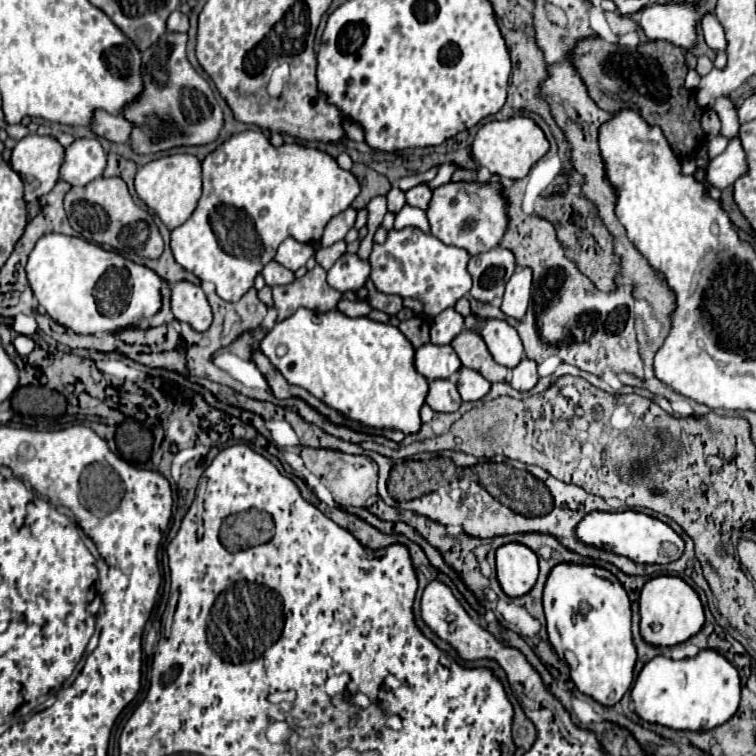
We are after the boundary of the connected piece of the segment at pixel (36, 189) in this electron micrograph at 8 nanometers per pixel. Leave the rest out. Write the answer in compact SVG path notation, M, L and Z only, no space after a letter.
M26 135L16 143L10 165L24 181L26 201L40 199L56 185L62 161L64 147L54 137Z

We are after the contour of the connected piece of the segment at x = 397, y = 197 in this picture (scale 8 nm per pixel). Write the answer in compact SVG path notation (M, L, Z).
M392 187L390 193L386 195L386 199L388 199L388 211L390 211L390 213L398 213L398 211L406 205L404 193L402 193L398 187Z

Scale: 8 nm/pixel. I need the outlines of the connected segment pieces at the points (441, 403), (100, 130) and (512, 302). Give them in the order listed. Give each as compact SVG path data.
M436 379L430 381L430 391L426 397L426 403L436 411L436 413L452 413L458 411L462 405L460 393L456 389L454 379Z
M96 111L96 123L90 123L90 129L96 137L104 137L114 143L126 143L130 137L132 125L122 115Z
M518 267L506 285L506 293L500 305L502 313L514 319L522 319L530 303L530 285L532 285L532 271L526 267Z

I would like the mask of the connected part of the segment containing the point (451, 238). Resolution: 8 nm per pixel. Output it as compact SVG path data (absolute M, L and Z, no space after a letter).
M496 175L482 187L476 183L446 183L432 193L430 207L426 211L432 235L442 243L462 247L470 255L480 255L496 247L506 233L508 217L506 217L506 201L500 195L500 181Z

